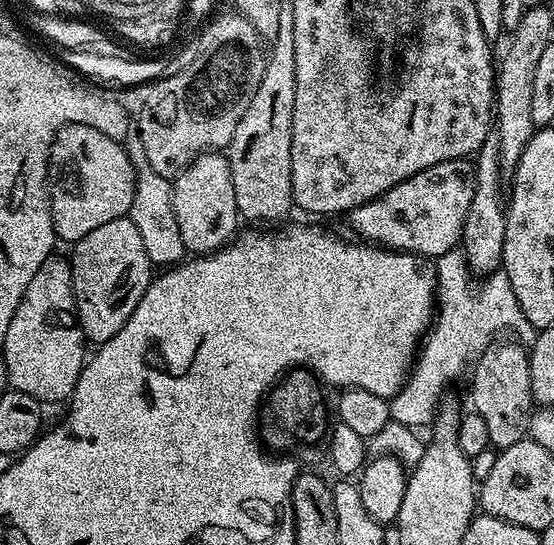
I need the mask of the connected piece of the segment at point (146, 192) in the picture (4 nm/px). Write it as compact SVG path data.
M131 122L123 130L121 141L128 160L132 162L136 170L135 195L129 207L128 217L135 222L135 228L143 237L144 249L147 250L148 258L152 265L159 268L169 268L179 264L186 255L183 246L183 238L180 237L179 224L175 222L173 206L172 181L163 178L151 169L147 153L144 150L142 135L139 134L138 126Z

